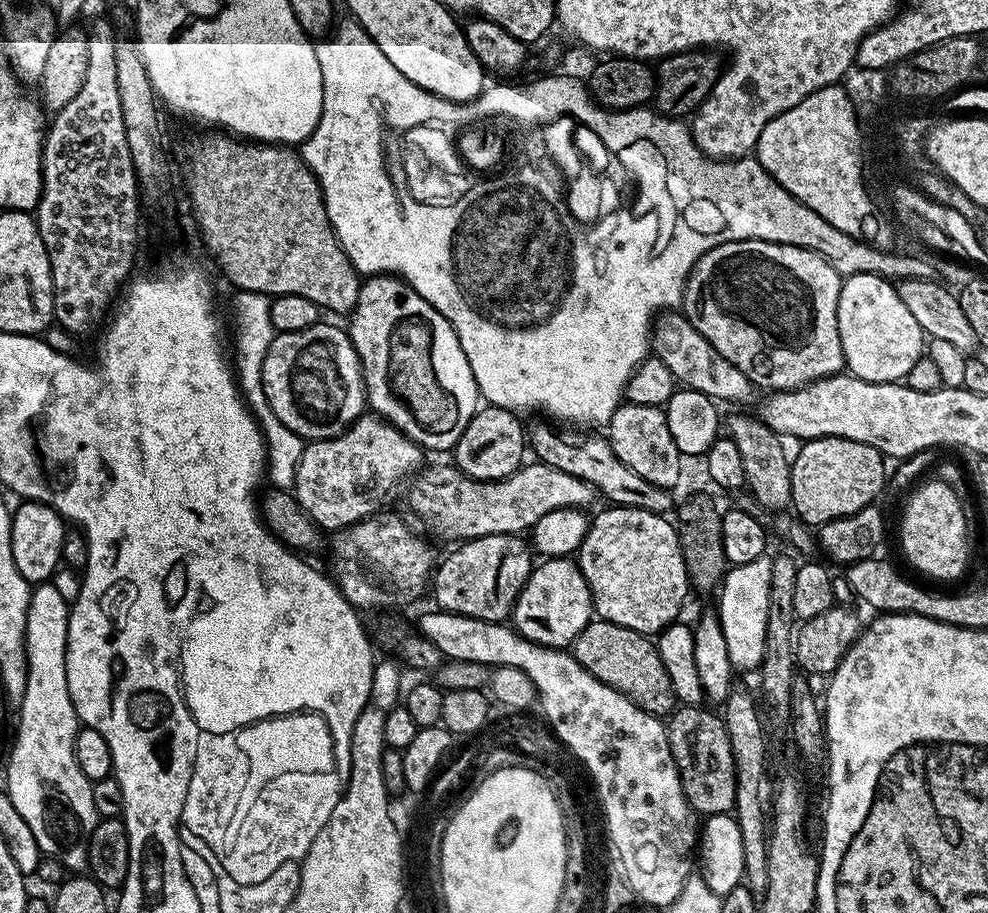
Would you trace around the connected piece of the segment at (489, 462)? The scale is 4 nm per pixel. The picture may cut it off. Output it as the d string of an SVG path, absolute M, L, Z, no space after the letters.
M481 407L462 430L454 449L455 467L475 480L501 480L521 467L526 452L526 428L520 425L521 417L509 408Z

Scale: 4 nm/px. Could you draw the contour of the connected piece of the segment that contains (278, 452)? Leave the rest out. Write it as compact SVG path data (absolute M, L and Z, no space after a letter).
M237 291L232 300L232 320L236 323L236 356L234 352L234 371L236 382L240 386L240 394L244 403L252 409L252 415L259 422L264 433L266 445L266 472L272 476L273 489L291 489L296 482L298 462L304 453L306 443L303 436L294 434L270 410L266 402L266 394L262 386L262 362L266 362L266 350L270 350L270 342L278 335L276 328L270 322L270 306L272 300L260 292Z

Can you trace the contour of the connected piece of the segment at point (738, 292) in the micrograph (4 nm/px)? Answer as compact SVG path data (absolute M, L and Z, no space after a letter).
M735 240L714 246L706 254L702 254L699 262L693 266L688 275L688 281L684 284L684 299L682 301L683 315L688 321L742 374L751 378L757 389L763 390L787 390L800 388L803 384L812 384L815 380L825 380L827 376L835 376L845 371L844 355L842 354L842 338L838 334L838 298L840 297L840 286L842 277L839 272L830 266L830 262L824 256L818 255L814 250L802 246L790 246L789 244L775 244L769 240Z

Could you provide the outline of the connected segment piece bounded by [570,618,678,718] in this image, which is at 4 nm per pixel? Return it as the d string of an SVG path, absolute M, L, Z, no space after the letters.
M594 618L584 627L582 634L578 634L578 638L572 641L570 651L576 657L576 661L591 676L598 678L598 682L618 690L623 696L630 698L630 702L634 702L639 708L649 712L651 716L667 718L672 715L678 701L674 690L670 686L670 674L666 674L666 666L660 657L659 647L653 641L651 644L648 640L651 639L643 632L635 632L626 626L618 626L609 620Z

